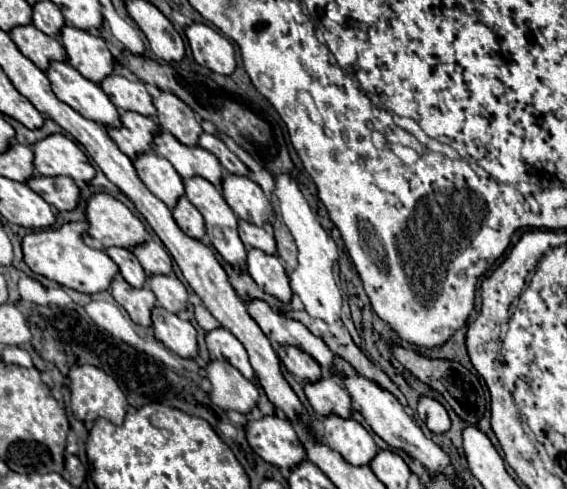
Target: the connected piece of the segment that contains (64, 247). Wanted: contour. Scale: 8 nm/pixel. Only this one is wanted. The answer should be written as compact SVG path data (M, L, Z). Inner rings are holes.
M66 222L60 228L48 228L30 232L22 240L24 250L24 262L34 274L42 274L60 286L84 292L84 294L96 294L110 286L114 274L118 272L118 266L112 262L112 258L96 248L90 248L84 244L82 234L88 228L86 222Z

